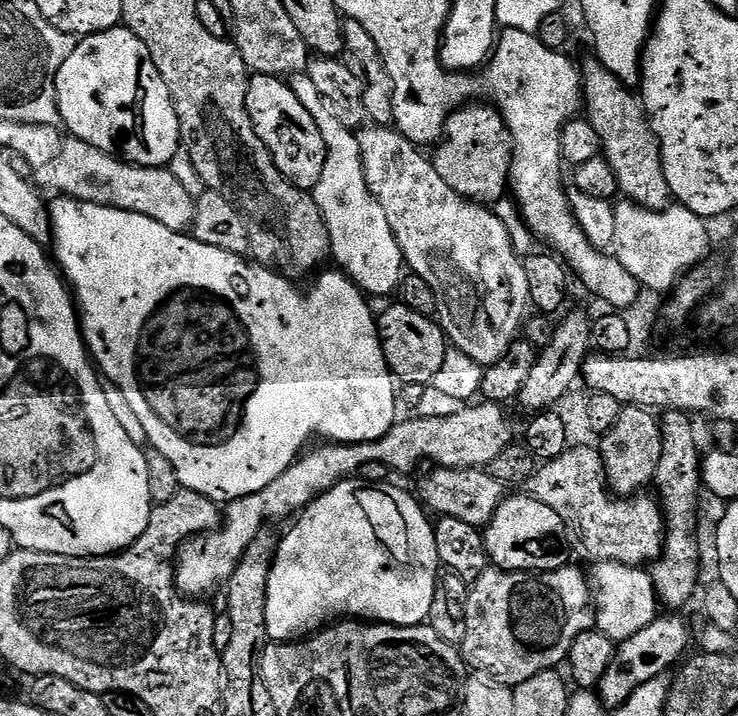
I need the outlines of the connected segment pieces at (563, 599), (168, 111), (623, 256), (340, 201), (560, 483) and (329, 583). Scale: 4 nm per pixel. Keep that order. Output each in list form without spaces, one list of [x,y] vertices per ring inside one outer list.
[[[490,566],[482,578],[475,580],[468,590],[466,602],[466,638],[462,645],[465,664],[473,673],[515,686],[530,682],[536,674],[559,669],[568,659],[568,652],[584,632],[596,628],[594,589],[589,577],[575,566],[553,572],[507,572]]]
[[[126,26],[85,36],[77,43],[56,75],[56,97],[63,127],[71,135],[98,150],[119,156],[127,164],[163,168],[170,164],[175,152],[182,147],[180,119],[174,110],[170,90],[166,82],[162,82],[162,74],[158,74],[158,66],[154,66],[148,47]]]
[[[620,202],[615,205],[614,214],[614,242],[612,248],[618,262],[634,274],[634,278],[645,289],[652,292],[664,292],[668,294],[680,283],[680,277],[695,268],[696,265],[705,263],[708,252],[708,228],[705,217],[694,214],[683,206],[669,206],[662,212],[646,210],[642,206],[631,202]]]
[[[297,74],[291,77],[290,87],[298,102],[302,102],[306,110],[310,110],[310,118],[314,118],[322,134],[322,142],[326,142],[326,162],[322,166],[322,178],[318,178],[311,193],[330,234],[331,259],[337,260],[344,275],[351,277],[369,297],[388,296],[391,292],[393,295],[406,275],[404,255],[398,246],[398,238],[394,238],[394,230],[390,230],[390,222],[386,222],[382,206],[368,188],[356,132],[342,126],[342,122],[334,118],[334,110],[330,110],[322,94],[318,94],[309,76]]]
[[[569,447],[566,452],[553,460],[547,461],[543,466],[537,467],[535,476],[530,481],[530,495],[550,506],[558,518],[567,526],[570,533],[570,544],[580,556],[592,560],[593,565],[602,562],[618,562],[633,566],[648,566],[659,560],[664,551],[664,538],[666,535],[666,521],[664,509],[648,494],[637,494],[631,498],[617,498],[608,486],[608,475],[604,472],[604,460],[596,448]]]
[[[349,478],[299,513],[297,524],[285,534],[284,540],[282,536],[279,541],[276,561],[270,570],[266,598],[269,641],[296,642],[341,618],[398,626],[414,626],[427,621],[442,572],[436,529],[433,521],[428,521],[429,513],[413,493],[412,497],[400,488],[390,487]]]

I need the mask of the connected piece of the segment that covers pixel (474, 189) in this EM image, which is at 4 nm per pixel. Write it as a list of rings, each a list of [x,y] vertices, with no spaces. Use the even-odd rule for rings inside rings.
[[[473,102],[452,113],[442,139],[435,145],[436,156],[433,155],[431,161],[450,190],[478,204],[492,206],[509,191],[512,149],[512,135],[499,112],[487,103]]]

